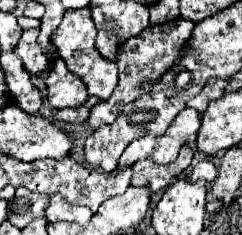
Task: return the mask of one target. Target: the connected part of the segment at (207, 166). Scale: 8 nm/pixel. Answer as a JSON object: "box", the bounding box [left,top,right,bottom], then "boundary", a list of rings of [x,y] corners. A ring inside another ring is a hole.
{"box":[189,160,217,182],"boundary":[[[201,160],[201,162],[197,162],[197,164],[193,166],[193,172],[191,172],[189,180],[195,182],[195,180],[203,178],[203,180],[211,182],[211,180],[215,180],[215,176],[217,176],[217,168],[213,166],[213,162],[211,162],[211,160]]]}

